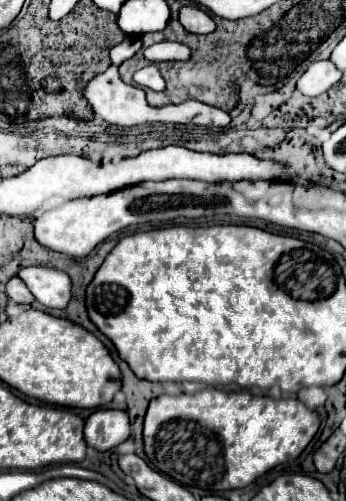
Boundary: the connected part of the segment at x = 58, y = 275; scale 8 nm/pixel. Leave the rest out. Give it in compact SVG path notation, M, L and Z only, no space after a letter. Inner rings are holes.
M46 265L22 267L18 277L26 283L30 293L46 309L64 309L70 301L72 281L64 271Z

